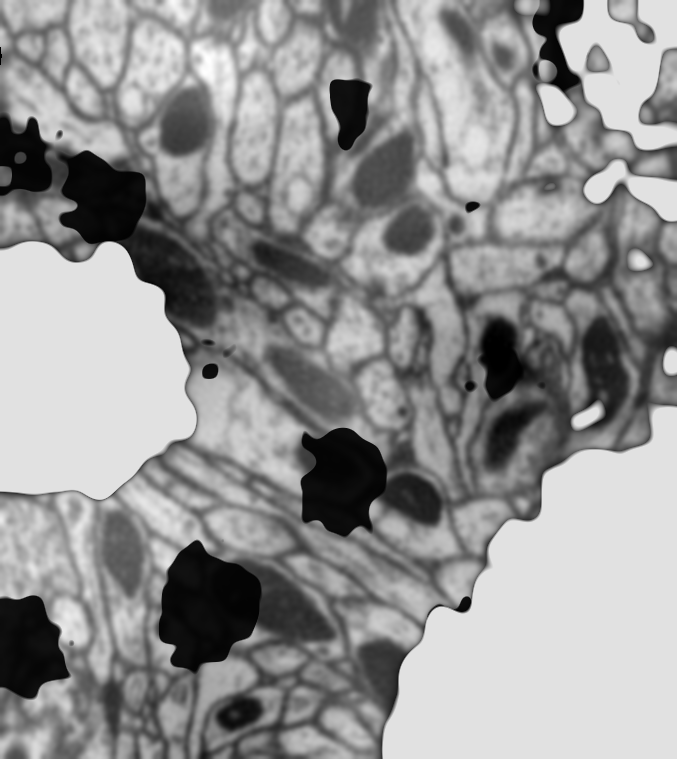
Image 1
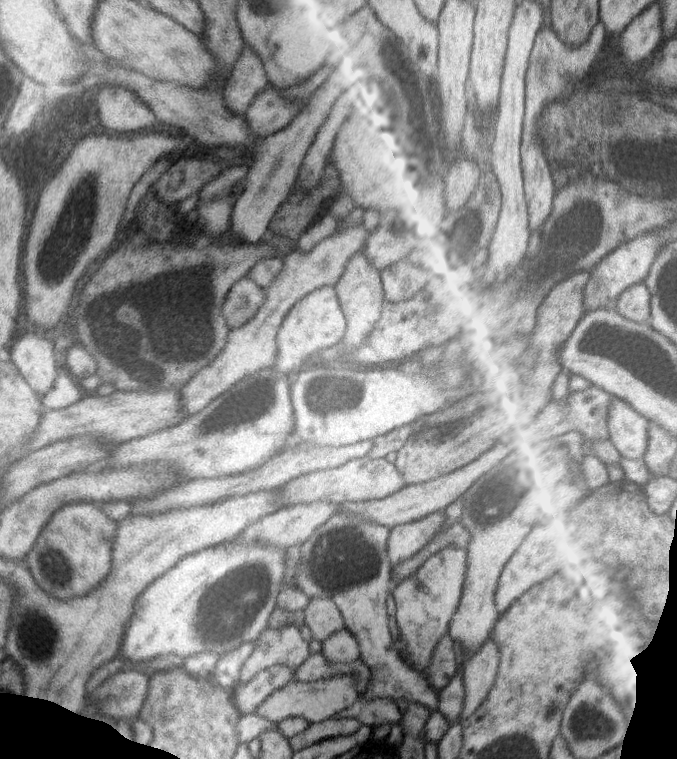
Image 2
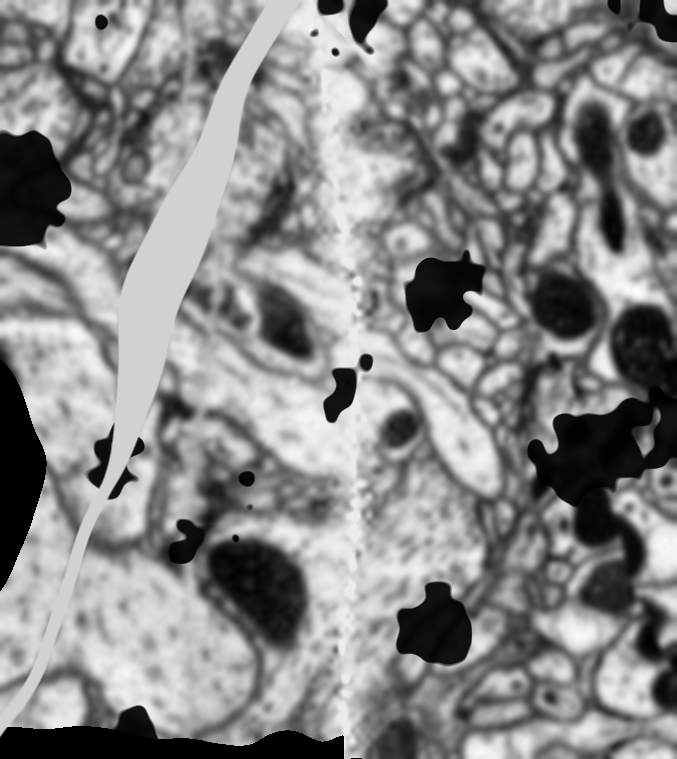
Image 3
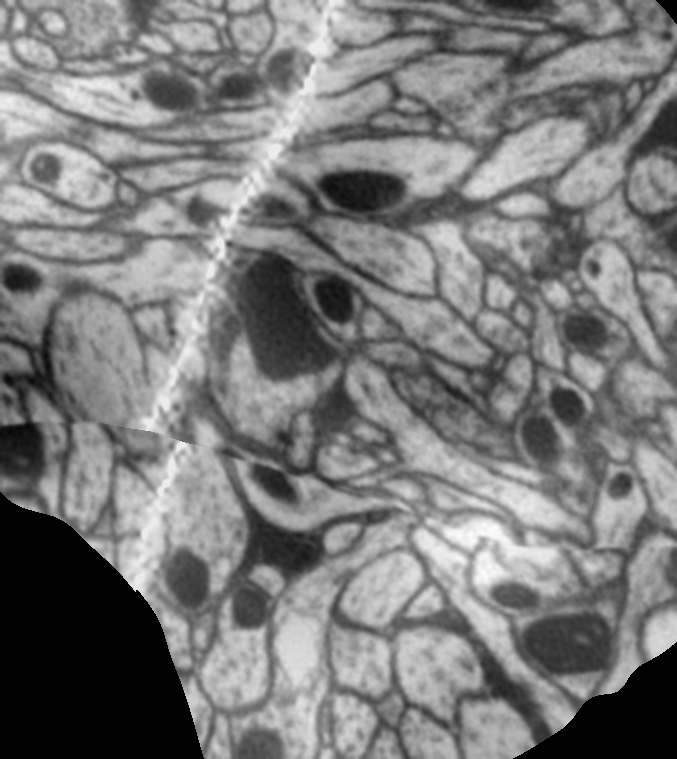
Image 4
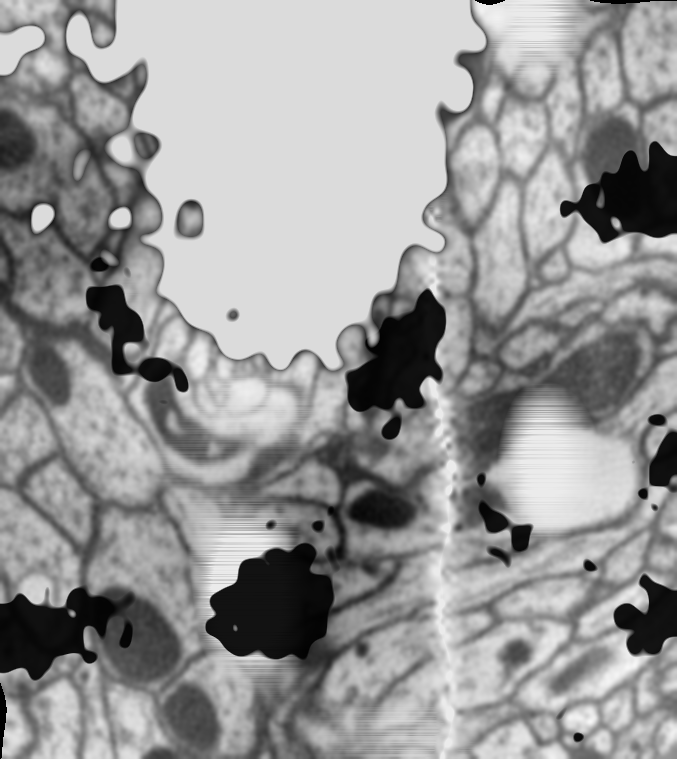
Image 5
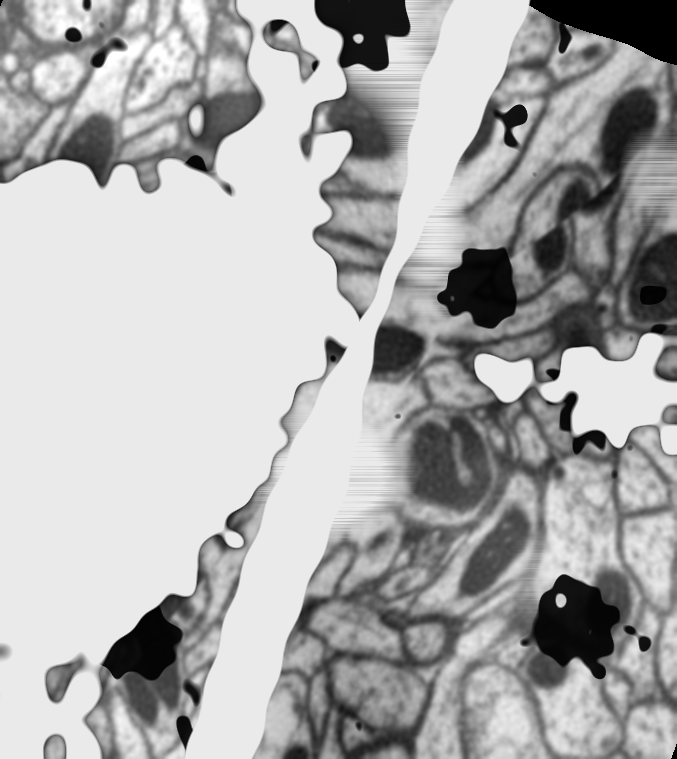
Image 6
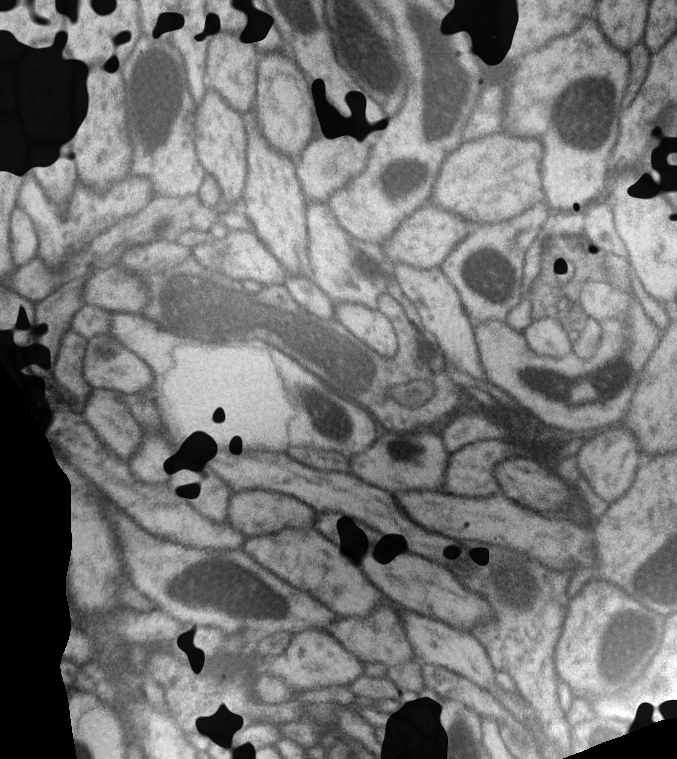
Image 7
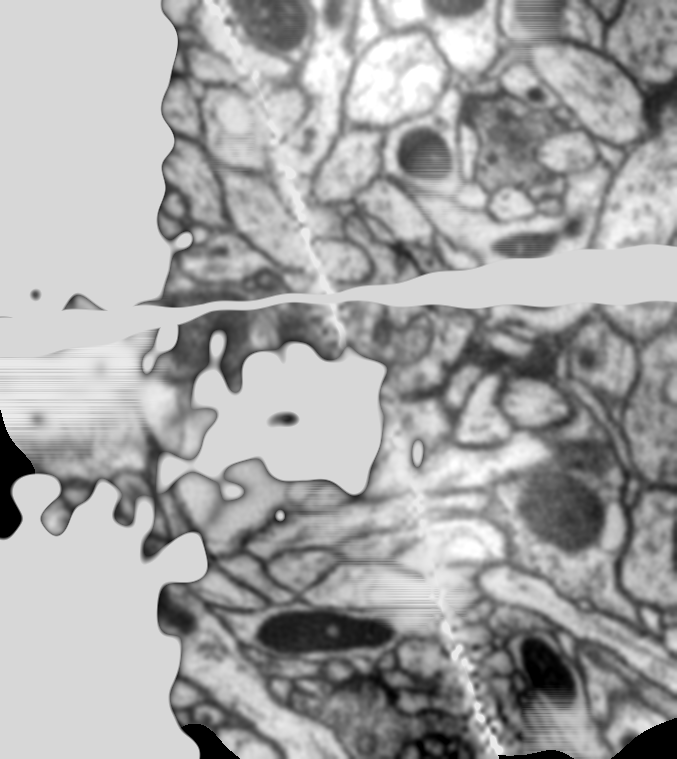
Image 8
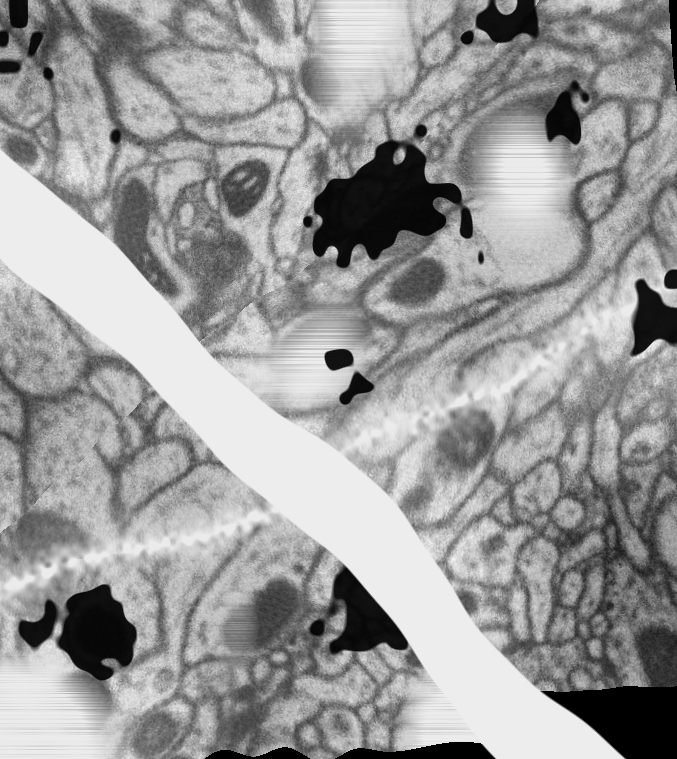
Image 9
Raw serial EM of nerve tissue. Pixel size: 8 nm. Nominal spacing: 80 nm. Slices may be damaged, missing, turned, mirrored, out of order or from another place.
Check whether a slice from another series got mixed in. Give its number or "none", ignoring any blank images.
3

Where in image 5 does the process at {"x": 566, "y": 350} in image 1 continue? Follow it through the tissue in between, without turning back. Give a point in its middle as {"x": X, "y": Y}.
{"x": 195, "y": 360}

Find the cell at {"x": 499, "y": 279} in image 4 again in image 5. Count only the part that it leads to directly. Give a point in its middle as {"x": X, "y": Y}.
{"x": 482, "y": 374}

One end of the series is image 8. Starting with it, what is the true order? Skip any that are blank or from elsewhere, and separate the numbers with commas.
8, 7, 5, 9, 1, 6, 2, 4

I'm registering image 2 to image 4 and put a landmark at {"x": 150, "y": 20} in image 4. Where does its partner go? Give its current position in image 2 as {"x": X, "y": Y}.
{"x": 254, "y": 681}

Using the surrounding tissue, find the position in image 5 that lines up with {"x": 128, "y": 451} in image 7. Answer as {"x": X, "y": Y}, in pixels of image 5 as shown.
{"x": 675, "y": 521}

